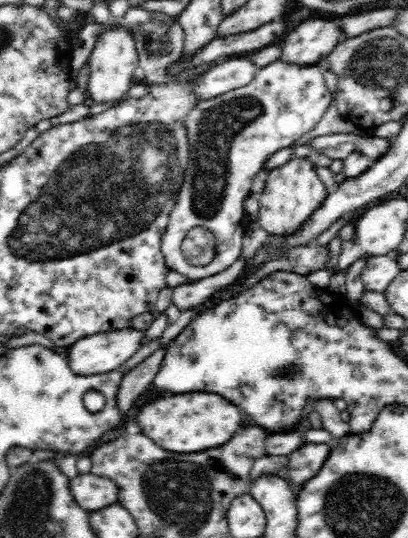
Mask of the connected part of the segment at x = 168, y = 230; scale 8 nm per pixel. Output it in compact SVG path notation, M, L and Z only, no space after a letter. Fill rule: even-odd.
M277 59L267 67L256 71L254 79L243 87L238 87L227 93L200 101L197 106L185 115L184 125L189 142L189 161L185 167L184 179L176 202L174 203L169 222L161 235L161 253L169 270L177 271L191 282L211 277L220 271L231 267L242 253L243 225L241 231L237 223L247 217L243 211L243 203L251 193L253 177L263 170L263 163L275 151L289 147L300 137L311 131L325 112L329 109L334 93L329 91L323 77L323 69L318 65L301 66L281 62ZM194 227L205 227L215 236L215 255L206 266L192 266L187 263L182 254L182 241L187 232Z

